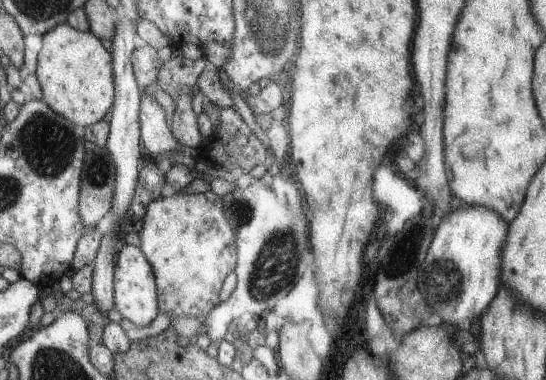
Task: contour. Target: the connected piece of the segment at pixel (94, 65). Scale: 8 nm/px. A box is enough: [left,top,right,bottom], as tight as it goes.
[36,22,115,131]

